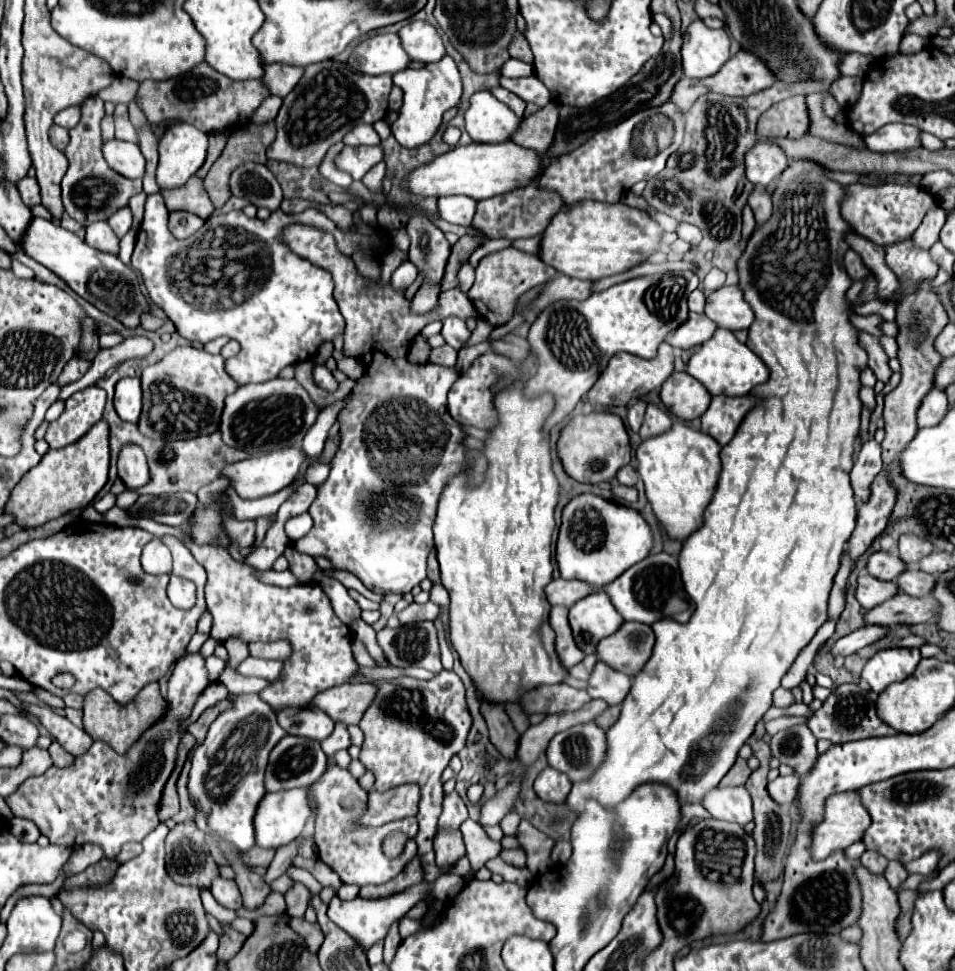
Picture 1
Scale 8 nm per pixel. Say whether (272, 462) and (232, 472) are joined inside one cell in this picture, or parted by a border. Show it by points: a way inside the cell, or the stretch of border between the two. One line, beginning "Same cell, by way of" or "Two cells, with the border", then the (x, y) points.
Same cell, by way of (235, 476)

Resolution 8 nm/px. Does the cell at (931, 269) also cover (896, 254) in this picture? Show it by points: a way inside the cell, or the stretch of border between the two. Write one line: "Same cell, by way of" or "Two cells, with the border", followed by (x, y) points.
Same cell, by way of (905, 262)

